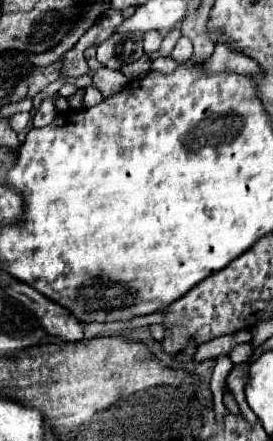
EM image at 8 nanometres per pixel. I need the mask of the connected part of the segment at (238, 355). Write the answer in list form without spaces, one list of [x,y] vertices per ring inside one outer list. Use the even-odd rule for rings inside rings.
[[[243,343],[243,345],[237,345],[237,347],[229,353],[229,359],[231,359],[235,365],[241,365],[241,363],[245,363],[251,355],[253,355],[251,345],[249,345],[249,343]]]

